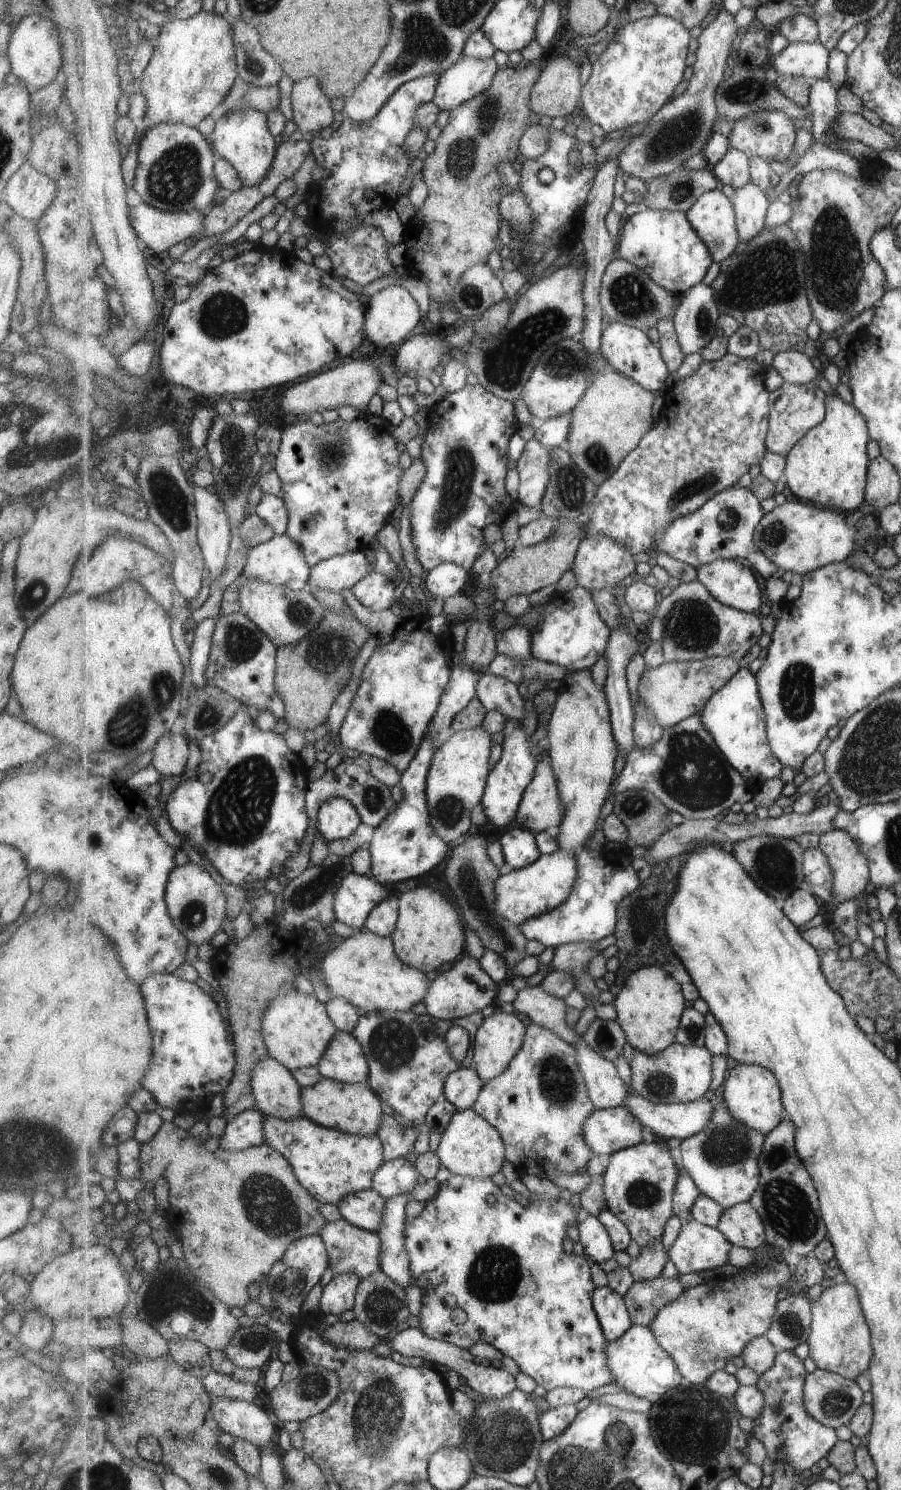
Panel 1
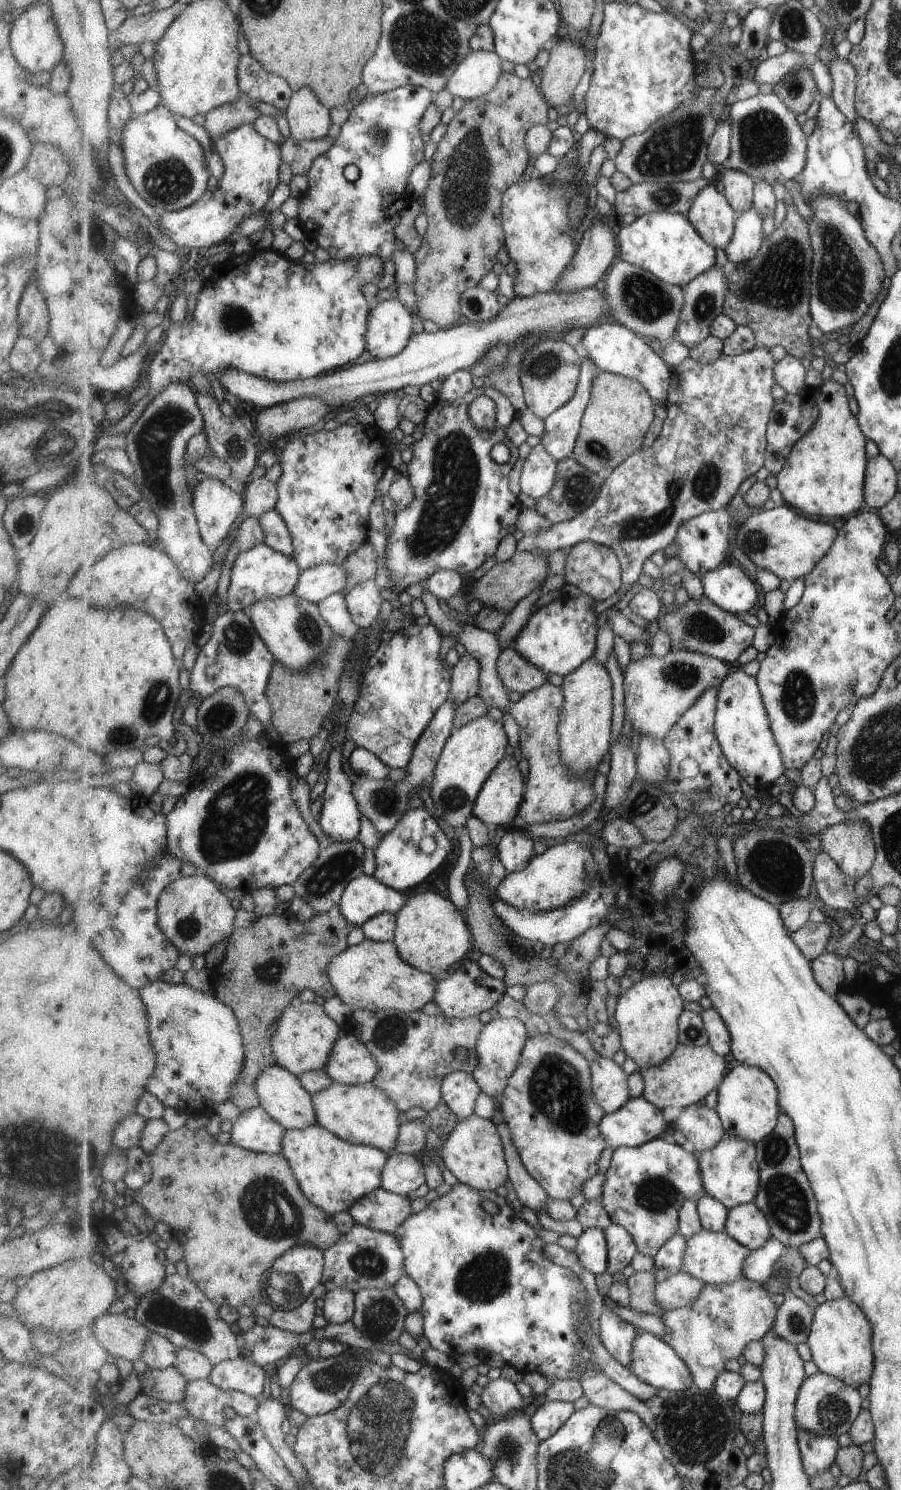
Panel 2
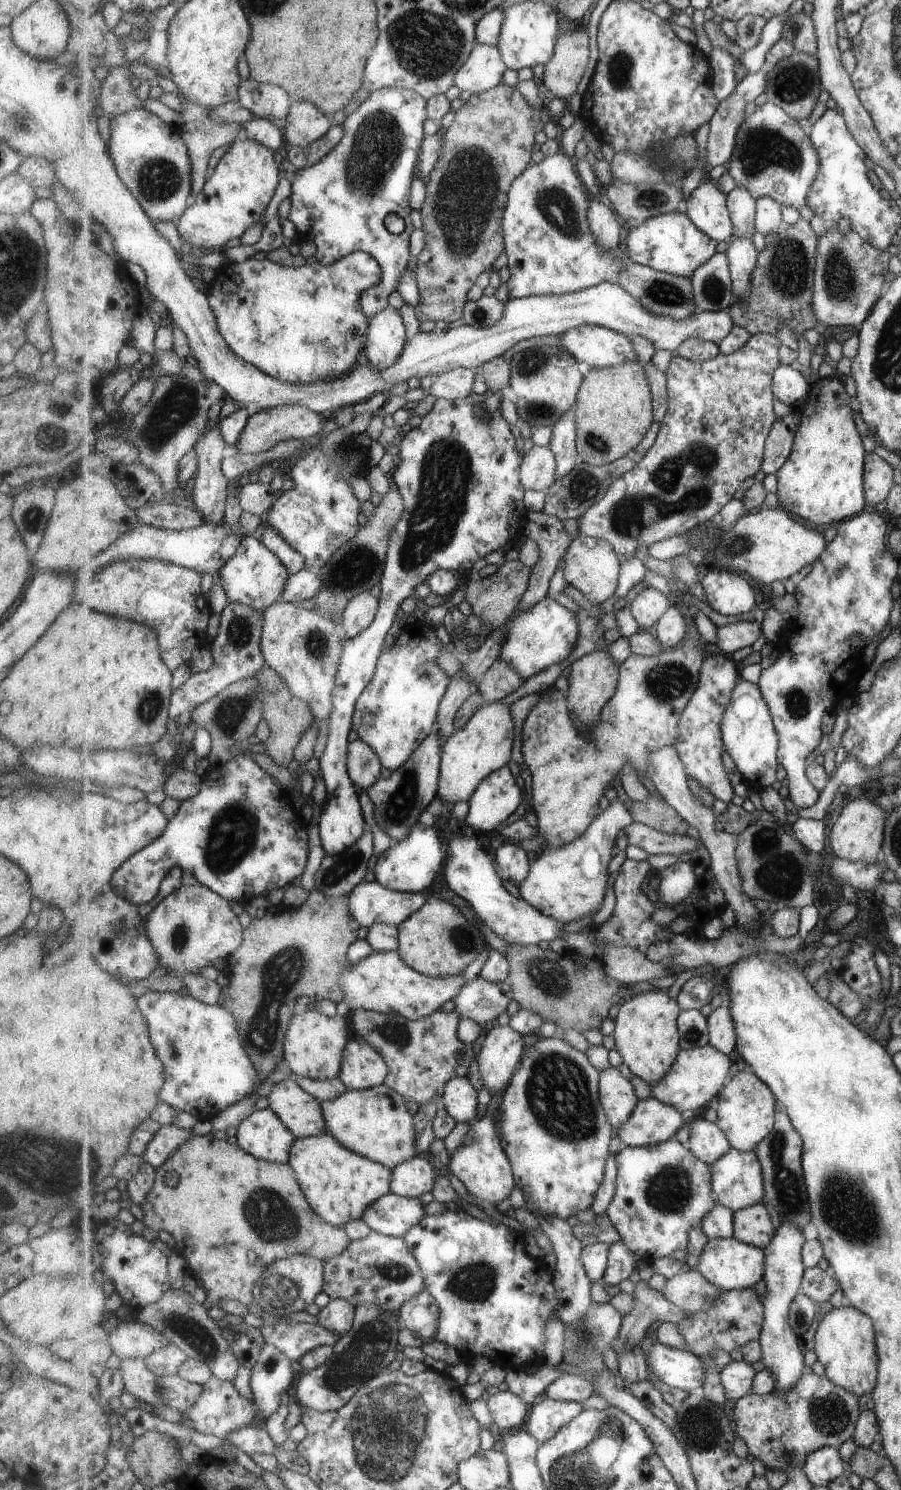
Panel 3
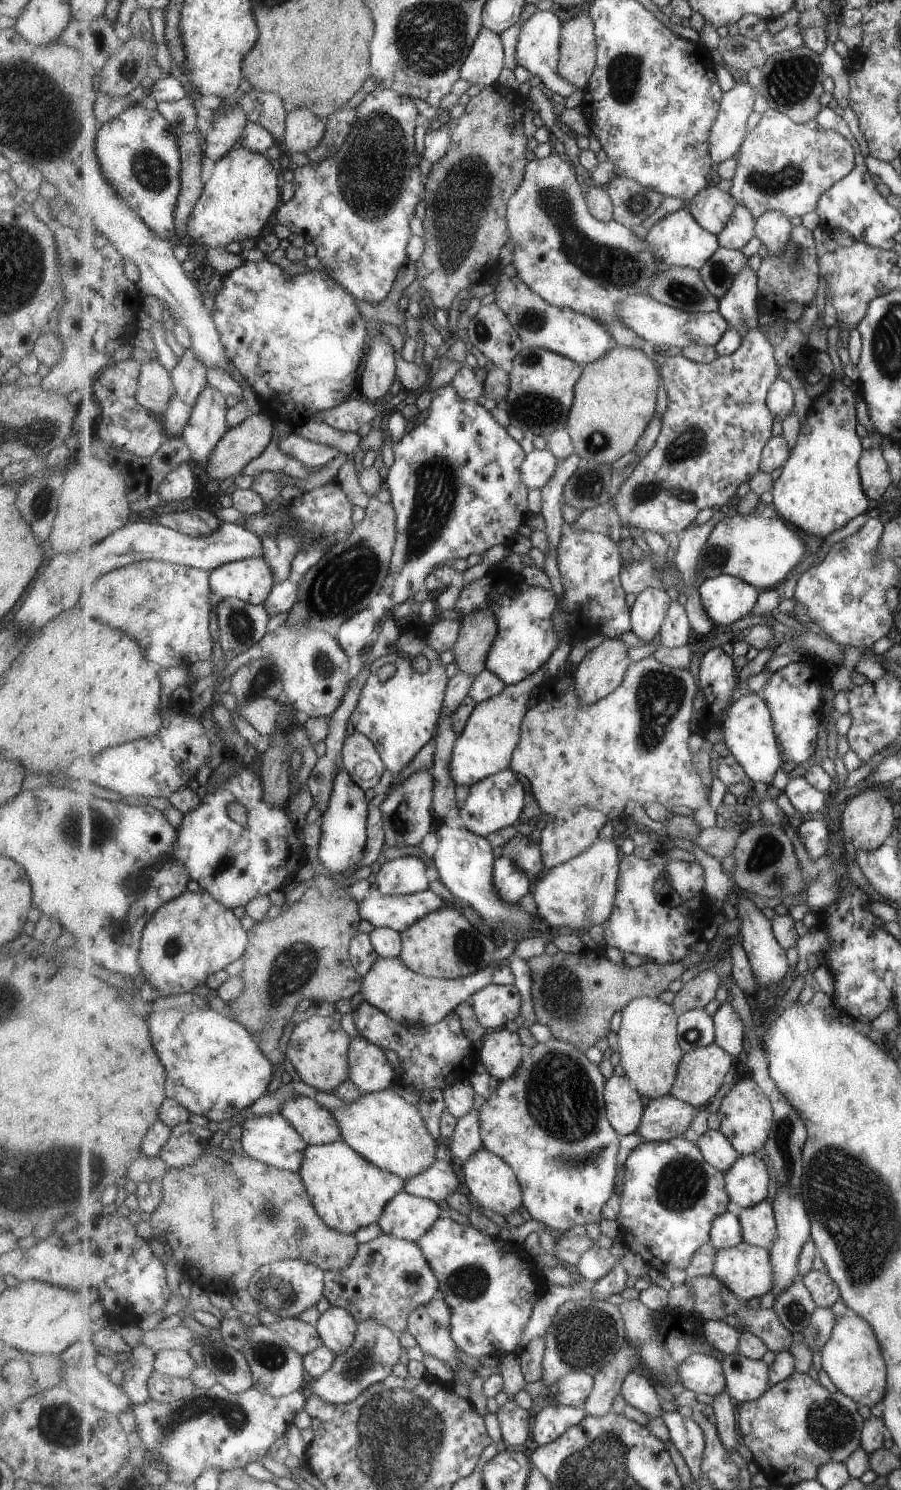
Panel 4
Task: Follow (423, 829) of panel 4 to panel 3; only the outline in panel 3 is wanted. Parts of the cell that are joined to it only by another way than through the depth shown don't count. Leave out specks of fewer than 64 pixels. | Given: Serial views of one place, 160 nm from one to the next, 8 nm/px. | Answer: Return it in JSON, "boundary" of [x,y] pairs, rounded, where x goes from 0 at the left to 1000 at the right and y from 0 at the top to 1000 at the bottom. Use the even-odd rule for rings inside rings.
{"boundary":[[[485,488],[465,499],[465,502],[456,506],[456,509],[442,517],[435,518],[430,523],[422,523],[414,528],[407,530],[408,534],[415,540],[415,550],[420,555],[433,562],[440,564],[454,561],[458,554],[465,552],[467,546],[486,534],[488,513],[491,511],[489,490]]]}

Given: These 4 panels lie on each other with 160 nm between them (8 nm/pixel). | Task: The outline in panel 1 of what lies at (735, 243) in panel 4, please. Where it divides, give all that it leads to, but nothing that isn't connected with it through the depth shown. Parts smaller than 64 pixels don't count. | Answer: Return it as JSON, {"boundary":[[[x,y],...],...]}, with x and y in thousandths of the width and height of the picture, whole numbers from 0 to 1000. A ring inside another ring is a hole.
{"boundary":[[[811,99],[802,107],[791,111],[794,118],[801,124],[808,123],[819,128],[835,121],[832,107],[825,101]]]}

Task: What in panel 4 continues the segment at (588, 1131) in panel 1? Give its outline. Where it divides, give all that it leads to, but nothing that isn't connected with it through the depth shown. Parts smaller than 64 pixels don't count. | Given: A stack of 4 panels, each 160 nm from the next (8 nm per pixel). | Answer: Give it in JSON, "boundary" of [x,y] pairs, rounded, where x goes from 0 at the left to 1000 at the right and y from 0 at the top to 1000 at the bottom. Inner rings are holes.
{"boundary":[[[746,735],[727,737],[717,742],[707,761],[716,766],[739,766],[757,763],[769,750],[772,745]]]}

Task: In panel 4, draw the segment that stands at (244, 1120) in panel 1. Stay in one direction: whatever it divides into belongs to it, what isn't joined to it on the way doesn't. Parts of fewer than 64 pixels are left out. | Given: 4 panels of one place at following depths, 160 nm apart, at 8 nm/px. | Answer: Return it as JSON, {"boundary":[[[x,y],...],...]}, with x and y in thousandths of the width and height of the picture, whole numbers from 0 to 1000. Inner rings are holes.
{"boundary":[[[312,747],[285,749],[281,752],[274,752],[269,754],[269,768],[271,772],[283,779],[294,780],[300,783],[333,787],[336,783],[336,776],[343,769],[337,763],[327,758],[327,756]]]}

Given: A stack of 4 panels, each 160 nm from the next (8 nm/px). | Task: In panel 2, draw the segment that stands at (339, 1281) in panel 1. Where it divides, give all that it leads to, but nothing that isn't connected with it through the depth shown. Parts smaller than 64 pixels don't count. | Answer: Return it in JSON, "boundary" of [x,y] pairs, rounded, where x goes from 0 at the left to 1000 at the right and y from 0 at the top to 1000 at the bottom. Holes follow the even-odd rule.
{"boundary":[[[374,864],[372,866],[363,866],[360,869],[357,883],[365,888],[386,888],[393,884],[395,880],[395,868],[387,865]]]}

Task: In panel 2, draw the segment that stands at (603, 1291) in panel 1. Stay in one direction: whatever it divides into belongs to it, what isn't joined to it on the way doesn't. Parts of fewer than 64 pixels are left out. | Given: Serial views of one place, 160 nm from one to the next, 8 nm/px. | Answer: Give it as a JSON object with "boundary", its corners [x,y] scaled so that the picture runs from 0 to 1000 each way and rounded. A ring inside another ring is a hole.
{"boundary":[[[670,875],[665,887],[669,902],[689,915],[700,918],[703,900],[707,898],[709,892],[690,885],[681,878],[673,878]]]}

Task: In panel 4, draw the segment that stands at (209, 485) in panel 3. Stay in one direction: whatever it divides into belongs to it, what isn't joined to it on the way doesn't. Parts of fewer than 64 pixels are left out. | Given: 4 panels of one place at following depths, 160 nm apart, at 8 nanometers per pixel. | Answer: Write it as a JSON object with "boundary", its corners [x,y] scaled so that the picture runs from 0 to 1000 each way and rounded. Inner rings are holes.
{"boundary":[[[236,259],[228,260],[219,268],[214,279],[203,289],[214,309],[232,313],[232,307],[255,289],[252,285],[252,266]]]}

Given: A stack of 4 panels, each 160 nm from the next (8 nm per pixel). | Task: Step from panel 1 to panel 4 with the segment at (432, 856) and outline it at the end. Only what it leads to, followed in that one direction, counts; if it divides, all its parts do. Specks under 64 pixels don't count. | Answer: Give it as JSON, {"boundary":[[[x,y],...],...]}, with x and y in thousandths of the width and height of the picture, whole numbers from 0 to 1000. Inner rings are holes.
{"boundary":[[[447,574],[418,583],[420,597],[430,601],[454,601],[475,597],[474,580],[462,574]]]}

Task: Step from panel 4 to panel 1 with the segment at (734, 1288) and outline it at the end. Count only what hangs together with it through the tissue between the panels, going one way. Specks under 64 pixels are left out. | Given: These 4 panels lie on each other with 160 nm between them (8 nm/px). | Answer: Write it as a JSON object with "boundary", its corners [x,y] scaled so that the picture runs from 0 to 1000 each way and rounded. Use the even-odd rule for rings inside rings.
{"boundary":[[[769,817],[757,823],[754,831],[746,835],[741,839],[744,846],[747,846],[756,855],[772,854],[792,854],[810,852],[810,839],[815,835],[800,827],[798,824],[781,822]]]}

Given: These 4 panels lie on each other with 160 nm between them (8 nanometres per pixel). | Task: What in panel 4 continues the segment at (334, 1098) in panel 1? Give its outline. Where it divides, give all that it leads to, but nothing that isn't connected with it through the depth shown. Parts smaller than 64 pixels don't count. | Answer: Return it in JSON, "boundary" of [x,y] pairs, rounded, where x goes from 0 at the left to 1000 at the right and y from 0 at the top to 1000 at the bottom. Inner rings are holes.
{"boundary":[[[436,728],[428,732],[416,734],[404,734],[401,738],[383,740],[383,744],[367,745],[376,753],[381,766],[400,774],[406,779],[421,784],[445,789],[450,793],[483,780],[483,774],[489,766],[485,766],[474,757],[463,741],[450,740]]]}

